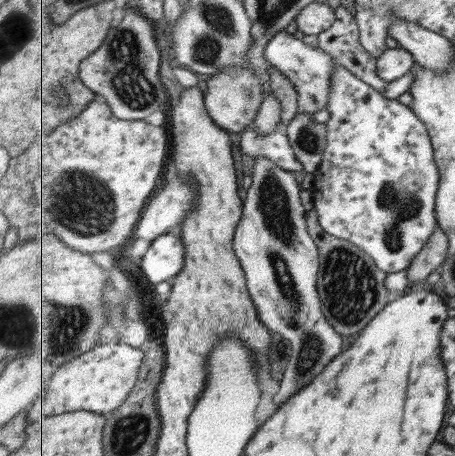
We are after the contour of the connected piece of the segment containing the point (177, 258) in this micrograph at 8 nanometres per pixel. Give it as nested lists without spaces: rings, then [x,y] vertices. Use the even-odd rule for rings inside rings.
[[[179,233],[167,234],[152,242],[138,265],[153,285],[172,282],[185,268],[185,254]]]

